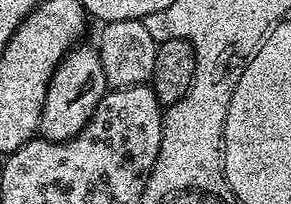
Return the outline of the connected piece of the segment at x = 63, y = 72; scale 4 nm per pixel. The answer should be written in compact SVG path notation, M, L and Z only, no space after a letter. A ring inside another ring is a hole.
M76 45L68 51L47 86L45 109L41 109L38 134L54 143L75 139L77 133L81 133L81 129L85 129L85 125L93 117L101 97L109 90L105 65L101 65L98 50L94 46L83 46Z

